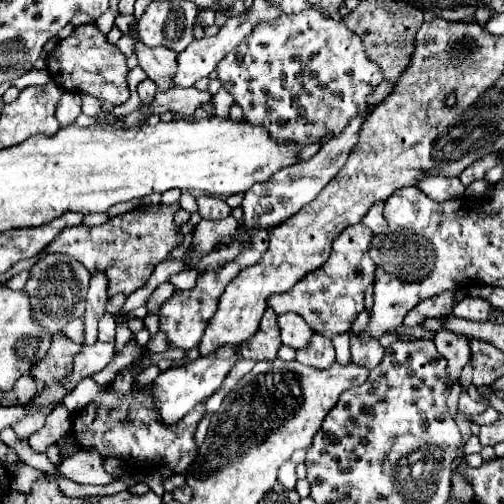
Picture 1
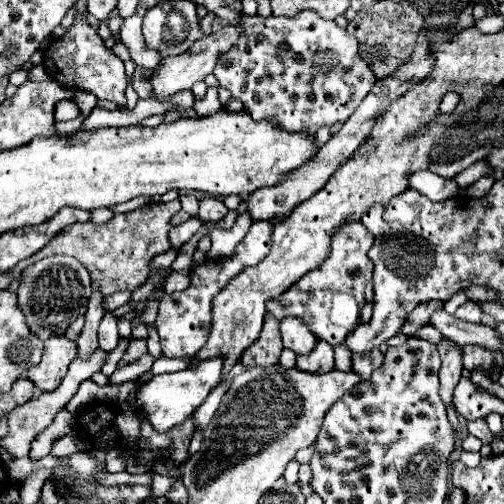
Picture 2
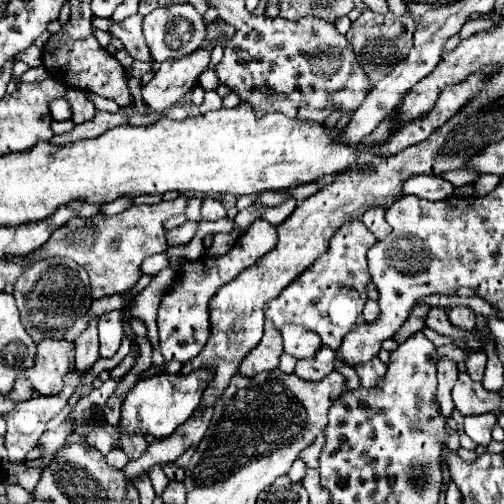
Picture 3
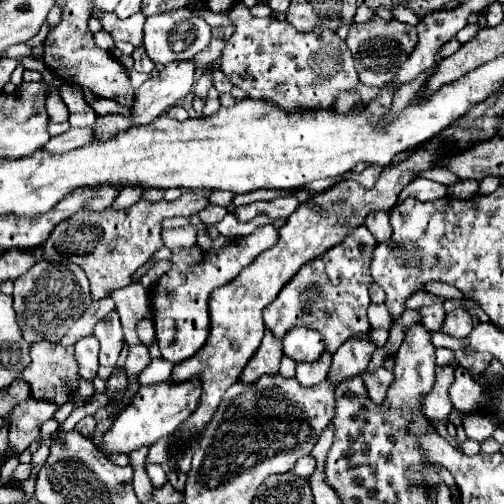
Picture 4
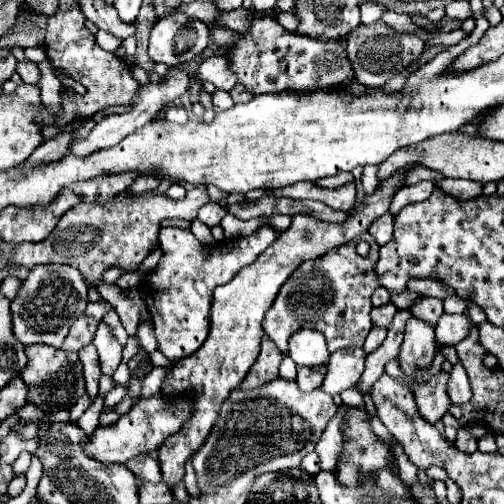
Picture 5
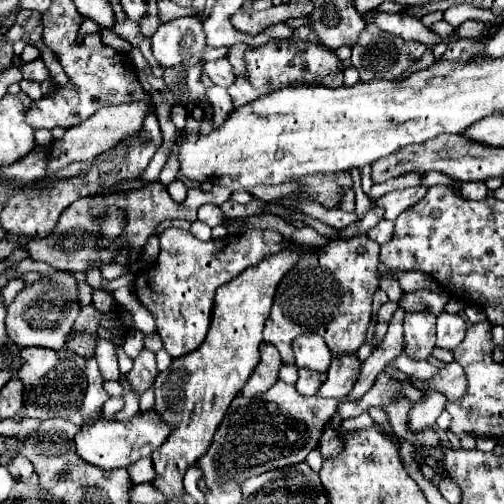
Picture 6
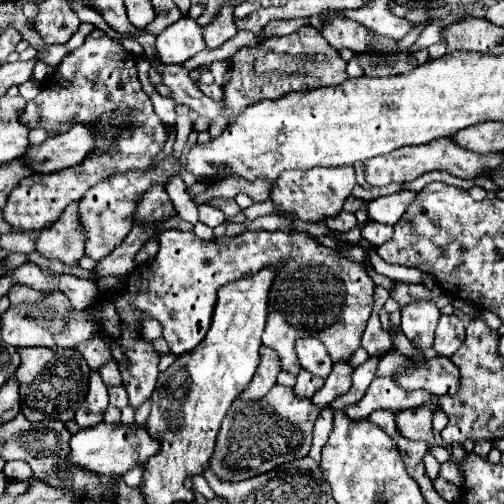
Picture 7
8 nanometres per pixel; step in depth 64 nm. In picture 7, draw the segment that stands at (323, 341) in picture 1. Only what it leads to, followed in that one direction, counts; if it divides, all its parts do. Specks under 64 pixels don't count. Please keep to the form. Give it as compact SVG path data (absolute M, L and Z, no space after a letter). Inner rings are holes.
M300 370L298 378L296 378L294 394L296 394L298 398L312 398L322 386L324 386L324 380L322 380L322 378L316 378L316 376L312 376L310 372Z

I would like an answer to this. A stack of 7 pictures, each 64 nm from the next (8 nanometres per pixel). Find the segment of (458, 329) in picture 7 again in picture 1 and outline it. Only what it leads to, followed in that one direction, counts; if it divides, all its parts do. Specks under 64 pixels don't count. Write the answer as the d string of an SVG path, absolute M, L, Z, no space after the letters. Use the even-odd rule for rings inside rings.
M466 296L454 308L454 316L468 318L468 320L488 320L490 312L492 312L492 306L490 306L488 300L484 300L484 298L470 298L470 296Z

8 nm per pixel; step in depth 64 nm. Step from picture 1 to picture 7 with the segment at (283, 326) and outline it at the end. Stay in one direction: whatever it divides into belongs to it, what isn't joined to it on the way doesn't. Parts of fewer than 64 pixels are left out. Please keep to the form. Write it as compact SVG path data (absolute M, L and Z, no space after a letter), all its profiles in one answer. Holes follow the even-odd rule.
M300 338L300 340L296 340L296 352L298 352L298 360L304 370L308 370L310 374L314 374L318 378L328 378L334 362L330 360L330 356L320 340Z

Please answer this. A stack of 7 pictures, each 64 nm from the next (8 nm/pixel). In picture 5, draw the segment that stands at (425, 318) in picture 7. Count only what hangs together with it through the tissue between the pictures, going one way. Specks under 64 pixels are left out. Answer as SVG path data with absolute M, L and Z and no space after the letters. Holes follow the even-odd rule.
M412 318L406 324L404 332L404 342L400 350L400 366L408 376L414 376L414 366L416 368L426 368L432 364L436 354L436 340L434 340L434 328L432 324Z

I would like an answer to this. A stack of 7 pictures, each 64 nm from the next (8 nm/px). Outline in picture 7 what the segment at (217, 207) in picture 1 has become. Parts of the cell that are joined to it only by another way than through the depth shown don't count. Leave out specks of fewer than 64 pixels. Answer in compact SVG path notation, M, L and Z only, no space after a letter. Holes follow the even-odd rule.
M208 204L198 206L198 210L200 210L200 222L208 224L210 228L216 228L218 224L224 224L224 220L226 220L226 216L220 210L216 210L216 208L208 206Z

